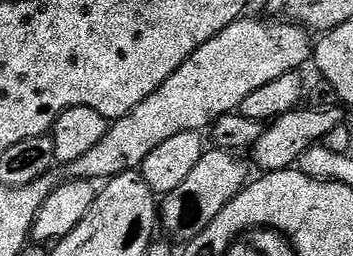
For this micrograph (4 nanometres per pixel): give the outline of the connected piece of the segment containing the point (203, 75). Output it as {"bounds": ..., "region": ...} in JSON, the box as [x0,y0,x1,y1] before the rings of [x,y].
{"bounds":[66,16,314,180],"region":[[[242,16],[234,24],[222,28],[218,36],[206,40],[202,48],[198,48],[185,60],[182,68],[158,88],[158,92],[150,92],[134,112],[126,112],[126,116],[115,119],[109,125],[106,136],[82,156],[82,160],[74,160],[66,167],[68,178],[87,178],[89,180],[107,180],[125,174],[131,170],[139,171],[140,165],[158,148],[158,144],[163,144],[165,140],[170,140],[170,136],[178,136],[182,132],[204,132],[207,131],[218,119],[227,114],[239,111],[240,105],[246,96],[252,92],[257,92],[258,88],[270,84],[271,81],[287,73],[297,73],[299,66],[309,65],[314,54],[314,42],[309,31],[303,26],[296,25],[295,22],[287,20],[272,20],[276,22],[263,22],[260,18],[248,18]]]}

